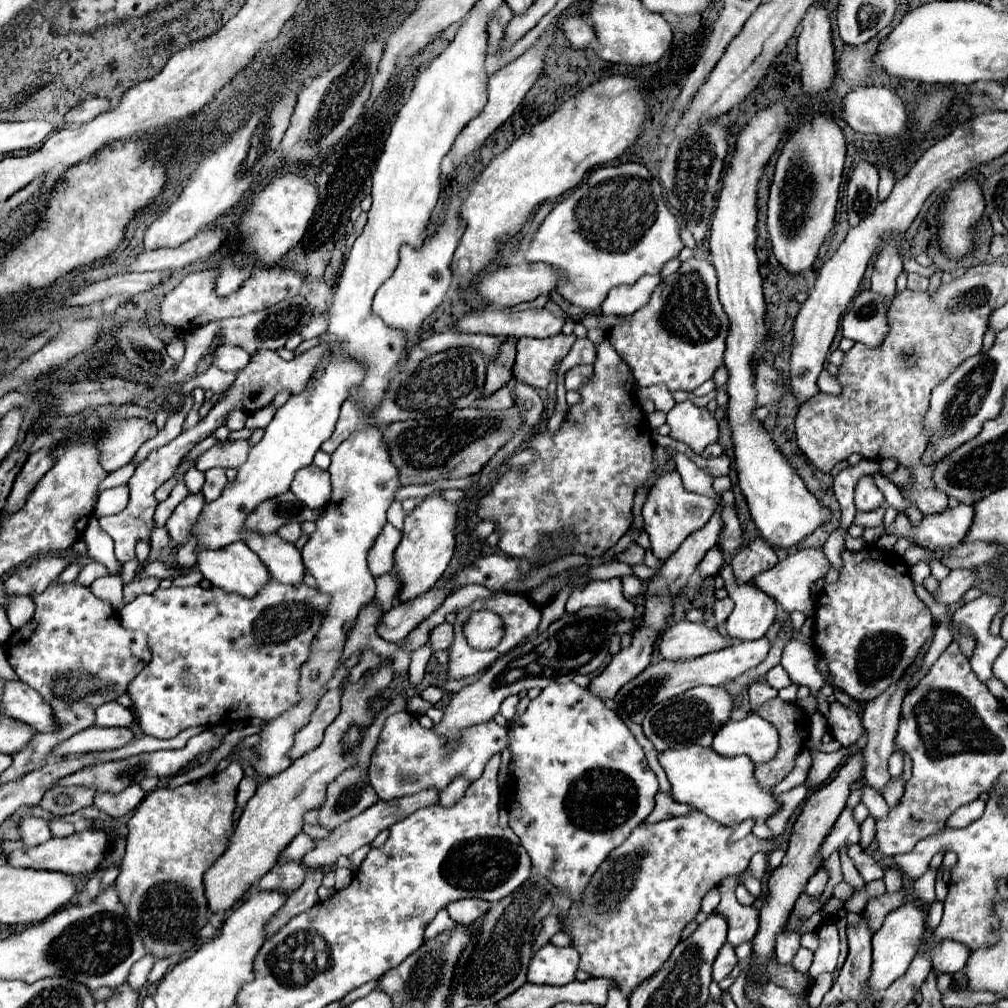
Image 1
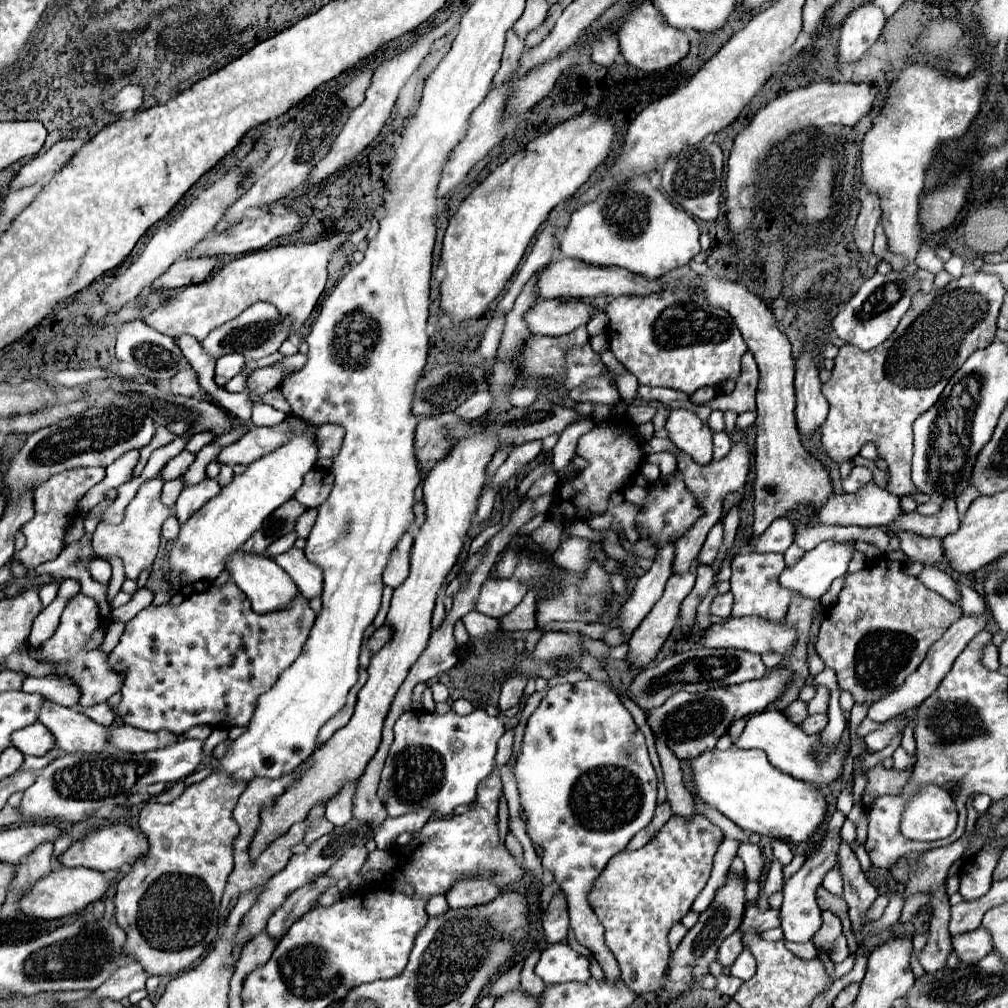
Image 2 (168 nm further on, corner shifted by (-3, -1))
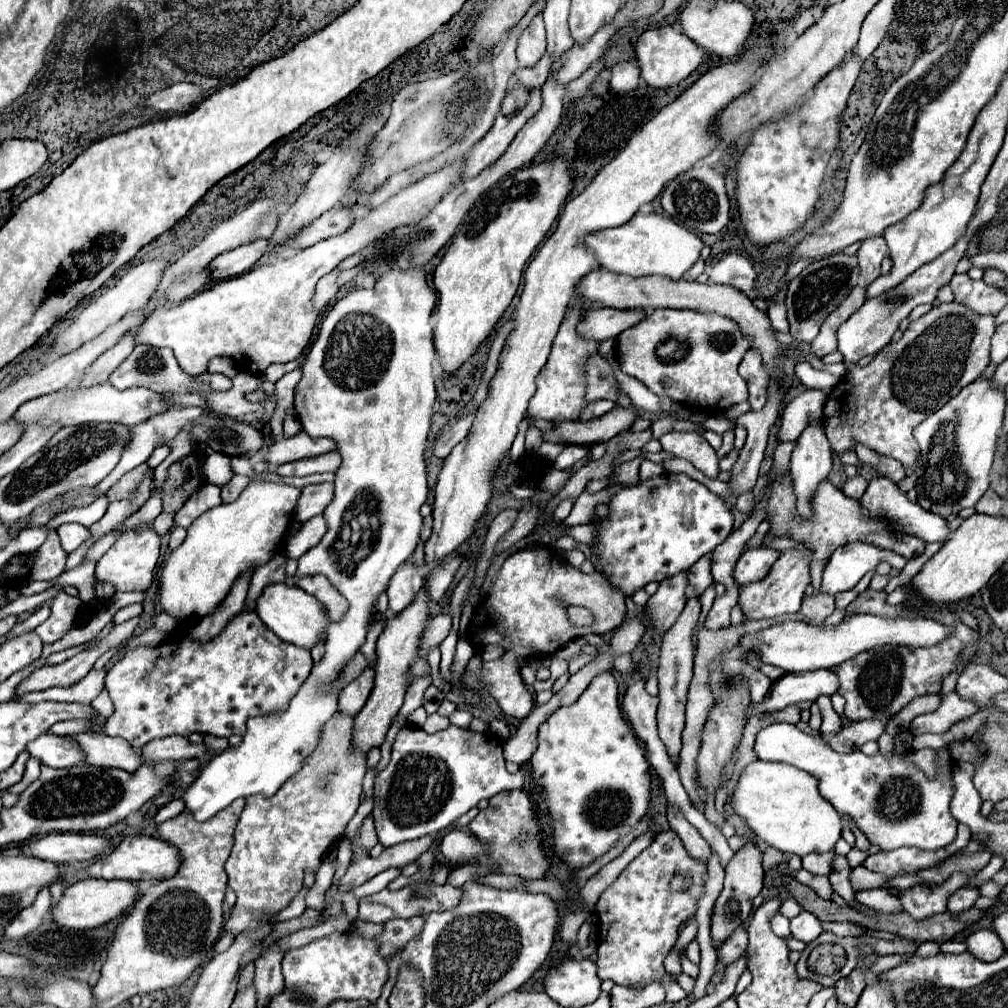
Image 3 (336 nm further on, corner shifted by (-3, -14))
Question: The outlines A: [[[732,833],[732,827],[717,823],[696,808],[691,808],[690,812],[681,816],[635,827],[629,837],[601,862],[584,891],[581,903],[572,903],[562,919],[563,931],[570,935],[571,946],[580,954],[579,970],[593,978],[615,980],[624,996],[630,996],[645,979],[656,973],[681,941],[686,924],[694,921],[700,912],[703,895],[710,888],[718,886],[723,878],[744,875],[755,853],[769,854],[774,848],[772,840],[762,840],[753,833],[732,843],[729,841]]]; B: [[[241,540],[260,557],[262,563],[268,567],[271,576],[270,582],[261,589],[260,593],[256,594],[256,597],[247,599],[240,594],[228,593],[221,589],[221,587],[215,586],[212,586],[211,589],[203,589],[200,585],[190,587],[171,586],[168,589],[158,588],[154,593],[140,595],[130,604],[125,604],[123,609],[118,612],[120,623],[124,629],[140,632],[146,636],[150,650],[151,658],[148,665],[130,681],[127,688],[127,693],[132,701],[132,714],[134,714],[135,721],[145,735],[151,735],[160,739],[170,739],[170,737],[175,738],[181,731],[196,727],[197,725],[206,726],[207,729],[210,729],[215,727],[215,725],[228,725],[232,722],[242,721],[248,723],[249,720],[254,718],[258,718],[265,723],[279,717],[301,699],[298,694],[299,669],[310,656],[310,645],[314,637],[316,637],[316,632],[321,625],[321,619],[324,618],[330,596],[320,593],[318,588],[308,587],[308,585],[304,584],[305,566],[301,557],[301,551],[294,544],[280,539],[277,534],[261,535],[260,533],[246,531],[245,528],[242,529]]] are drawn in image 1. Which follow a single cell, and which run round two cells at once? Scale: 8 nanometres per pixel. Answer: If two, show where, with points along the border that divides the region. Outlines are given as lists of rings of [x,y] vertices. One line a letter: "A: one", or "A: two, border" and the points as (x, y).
A: one
B: two, border (271, 578), (273, 577), (285, 584), (299, 584), (303, 582)

